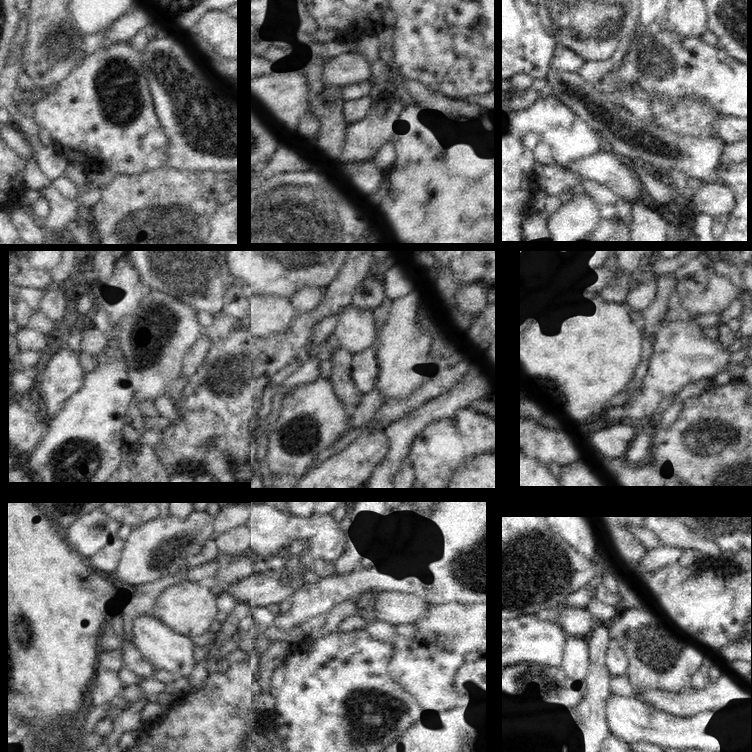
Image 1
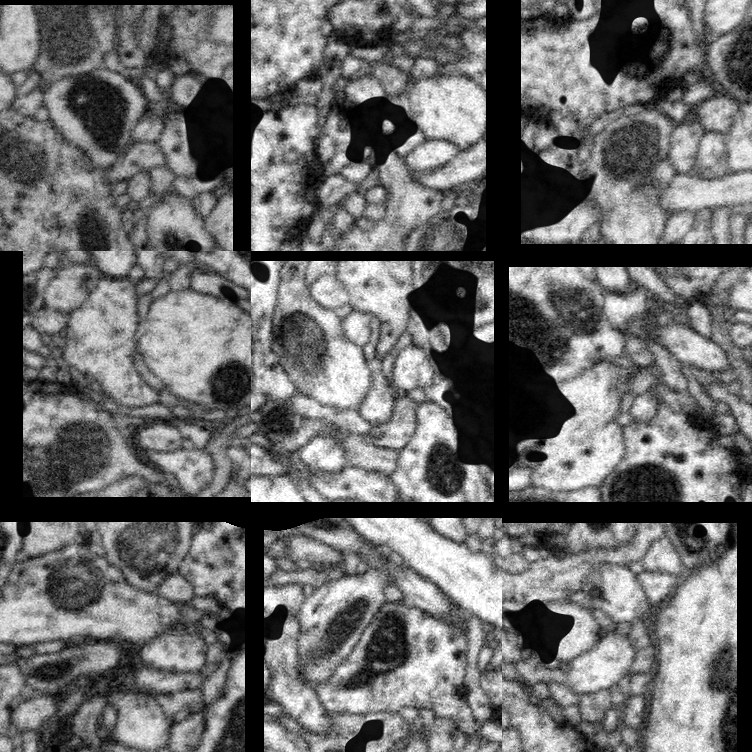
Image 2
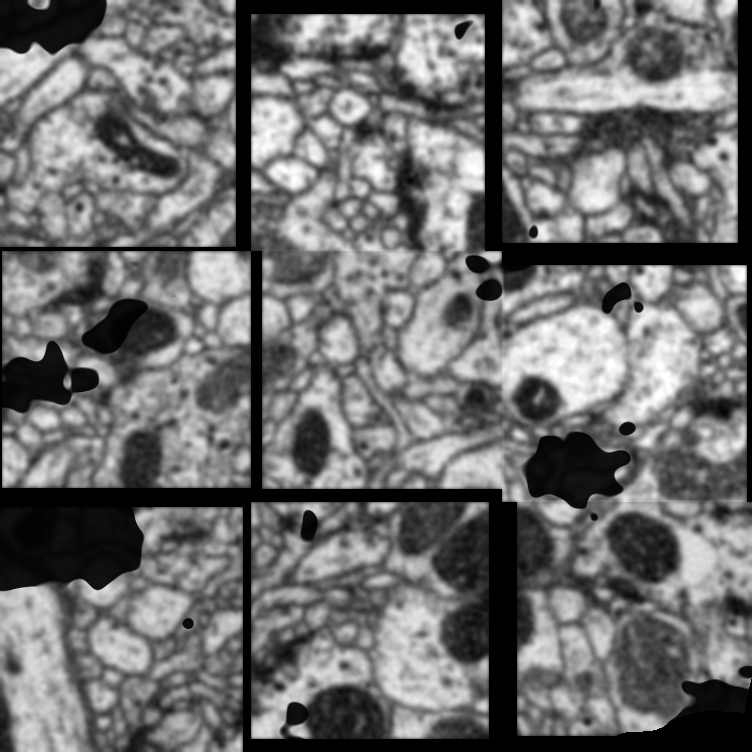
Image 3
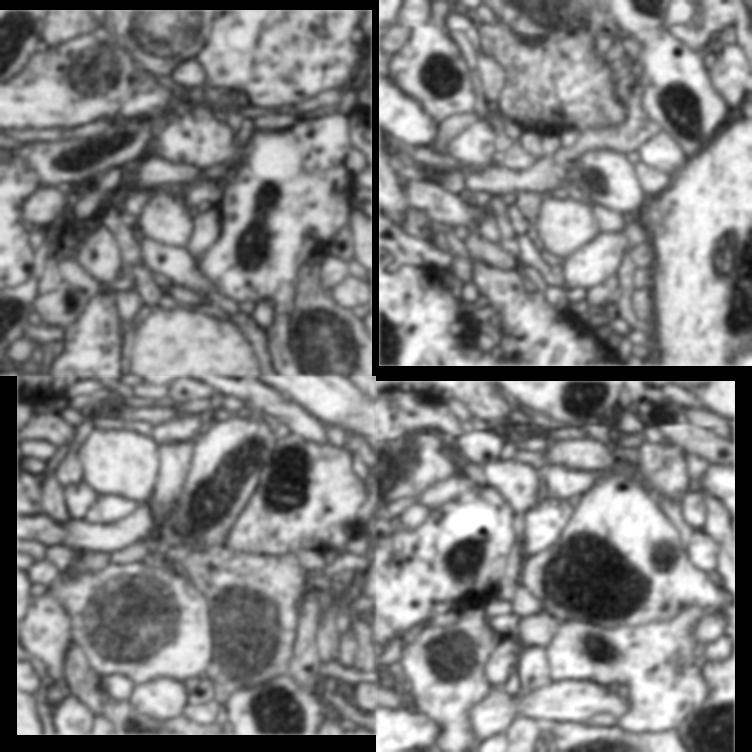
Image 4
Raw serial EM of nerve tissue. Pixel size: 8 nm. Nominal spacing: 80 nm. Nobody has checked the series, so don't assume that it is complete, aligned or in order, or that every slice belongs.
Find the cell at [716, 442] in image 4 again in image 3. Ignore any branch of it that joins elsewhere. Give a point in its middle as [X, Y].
[371, 440]

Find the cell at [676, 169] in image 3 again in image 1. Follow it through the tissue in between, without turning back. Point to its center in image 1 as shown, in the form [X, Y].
[715, 199]

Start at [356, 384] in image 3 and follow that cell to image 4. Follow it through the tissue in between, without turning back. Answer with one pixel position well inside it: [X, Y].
[397, 37]

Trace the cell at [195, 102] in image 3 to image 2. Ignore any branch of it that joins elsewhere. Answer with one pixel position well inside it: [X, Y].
[274, 599]

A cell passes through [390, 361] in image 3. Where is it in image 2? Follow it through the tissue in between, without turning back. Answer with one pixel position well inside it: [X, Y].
[378, 404]

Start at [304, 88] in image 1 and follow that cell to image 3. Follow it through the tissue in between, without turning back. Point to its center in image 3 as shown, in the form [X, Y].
[265, 126]

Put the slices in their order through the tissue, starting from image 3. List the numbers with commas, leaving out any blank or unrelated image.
3, 2, 4, 1

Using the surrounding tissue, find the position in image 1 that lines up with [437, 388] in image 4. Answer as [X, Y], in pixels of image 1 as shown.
[695, 381]

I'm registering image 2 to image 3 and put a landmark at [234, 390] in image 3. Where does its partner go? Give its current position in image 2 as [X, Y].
[0, 157]

